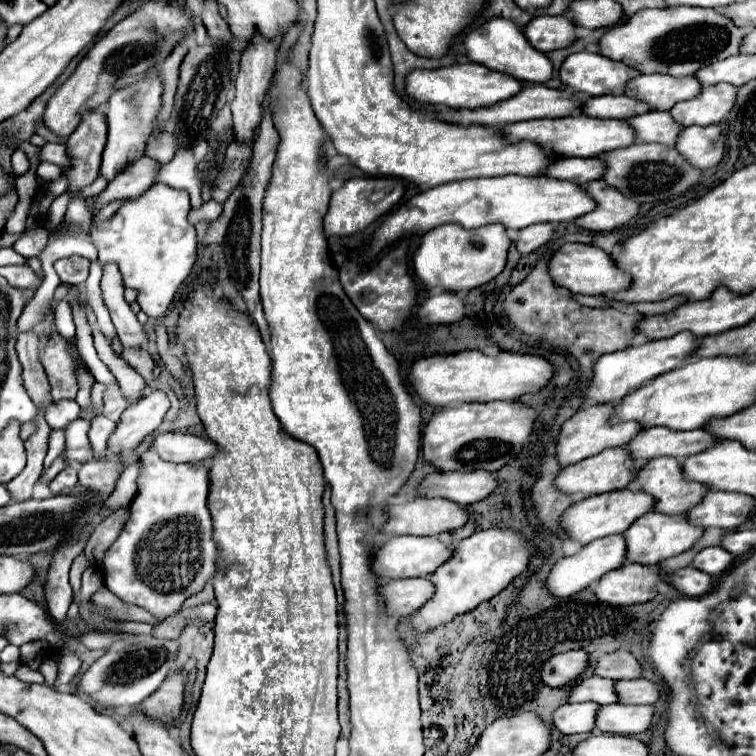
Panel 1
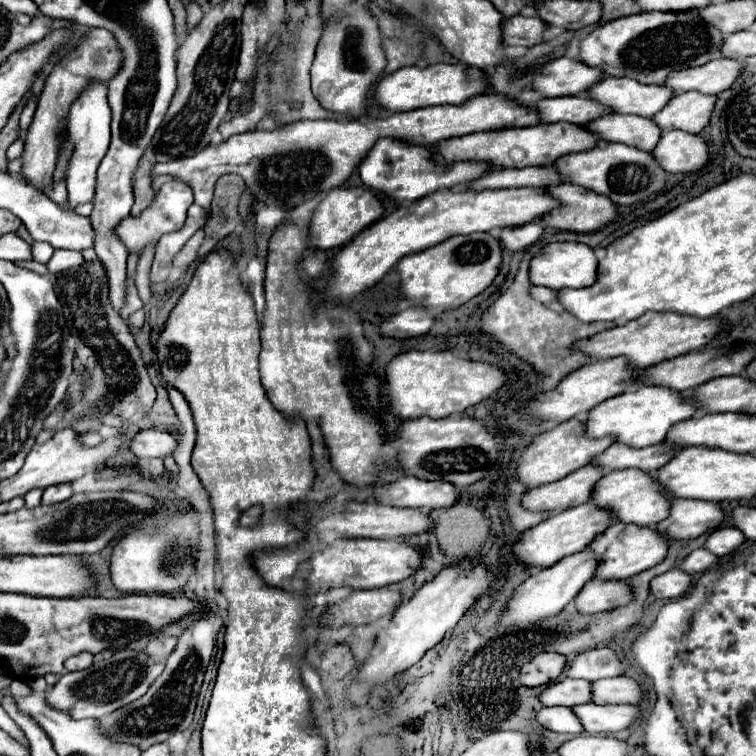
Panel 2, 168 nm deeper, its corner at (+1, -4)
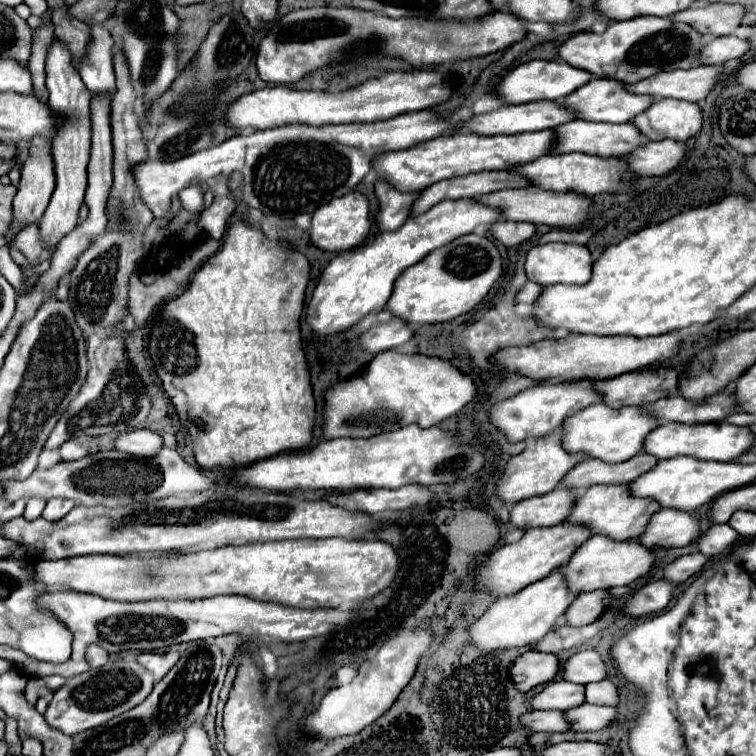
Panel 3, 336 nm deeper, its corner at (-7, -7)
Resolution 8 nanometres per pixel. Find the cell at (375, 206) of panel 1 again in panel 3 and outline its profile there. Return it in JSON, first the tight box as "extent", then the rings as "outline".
{"extent":[310,191,370,251],"outline":[[[354,191],[354,193],[348,193],[344,197],[336,197],[332,199],[330,203],[318,207],[312,215],[312,227],[310,227],[310,239],[316,247],[324,249],[324,251],[348,251],[356,245],[360,245],[366,235],[370,233],[370,205],[368,205],[368,199]]]}

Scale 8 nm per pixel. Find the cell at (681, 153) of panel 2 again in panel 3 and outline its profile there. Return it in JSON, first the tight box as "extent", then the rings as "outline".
{"extent":[622,139,684,177],"outline":[[[664,139],[662,143],[642,143],[638,151],[634,149],[628,155],[622,155],[636,175],[652,177],[652,175],[666,175],[670,173],[682,159],[684,159],[684,143],[674,143]]]}

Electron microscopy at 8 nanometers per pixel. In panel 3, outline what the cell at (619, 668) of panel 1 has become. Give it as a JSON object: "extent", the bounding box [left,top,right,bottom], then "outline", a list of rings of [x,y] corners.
{"extent":[562,649,606,685],"outline":[[[588,649],[588,651],[580,651],[580,653],[572,655],[564,663],[562,677],[566,681],[586,685],[586,683],[592,683],[592,681],[606,679],[606,667],[604,667],[602,657],[594,649]]]}

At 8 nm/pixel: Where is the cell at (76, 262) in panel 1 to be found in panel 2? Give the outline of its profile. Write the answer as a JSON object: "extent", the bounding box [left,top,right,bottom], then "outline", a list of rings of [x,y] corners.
{"extent":[48,250,84,272],"outline":[[[56,250],[54,256],[50,258],[48,262],[48,270],[50,272],[64,272],[64,270],[70,270],[70,268],[76,268],[84,262],[82,254],[80,252],[70,252],[70,250]]]}

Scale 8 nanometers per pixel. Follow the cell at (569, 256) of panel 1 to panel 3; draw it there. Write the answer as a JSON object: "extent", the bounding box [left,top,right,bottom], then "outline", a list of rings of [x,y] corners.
{"extent":[524,243,592,287],"outline":[[[546,243],[536,245],[526,253],[524,263],[528,281],[542,287],[554,283],[582,285],[590,281],[592,257],[584,245]]]}

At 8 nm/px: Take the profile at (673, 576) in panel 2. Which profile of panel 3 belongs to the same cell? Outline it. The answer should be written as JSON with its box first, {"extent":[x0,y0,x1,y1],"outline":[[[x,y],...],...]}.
{"extent":[622,579,676,617],"outline":[[[666,579],[650,581],[648,585],[644,585],[640,591],[636,591],[624,603],[622,611],[628,617],[644,617],[644,615],[650,615],[650,613],[658,613],[658,611],[666,609],[666,605],[670,603],[674,589],[676,587],[672,583],[668,583]]]}

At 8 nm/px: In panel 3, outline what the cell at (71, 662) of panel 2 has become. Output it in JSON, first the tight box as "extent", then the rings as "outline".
{"extent":[86,645,108,667],"outline":[[[90,645],[86,649],[86,659],[88,659],[90,667],[102,667],[108,661],[108,651],[104,651],[100,645]]]}

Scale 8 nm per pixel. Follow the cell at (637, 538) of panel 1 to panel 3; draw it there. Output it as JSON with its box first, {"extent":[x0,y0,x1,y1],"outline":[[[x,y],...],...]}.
{"extent":[556,535,654,595],"outline":[[[592,535],[588,541],[582,543],[582,547],[578,547],[574,551],[574,555],[568,559],[568,563],[564,567],[558,567],[556,571],[562,573],[562,577],[568,585],[568,591],[572,595],[580,595],[586,591],[630,585],[634,579],[646,575],[650,571],[652,563],[654,563],[652,553],[642,551],[642,547],[638,547],[634,543],[634,539],[618,543],[614,539],[606,539],[604,535]]]}

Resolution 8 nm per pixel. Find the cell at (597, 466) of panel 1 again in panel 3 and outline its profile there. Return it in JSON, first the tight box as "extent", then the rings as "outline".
{"extent":[510,487,574,531],"outline":[[[556,487],[542,497],[530,497],[526,501],[518,501],[510,511],[510,523],[522,531],[532,527],[552,527],[566,519],[566,511],[570,511],[570,503],[574,503],[572,491],[562,491]]]}

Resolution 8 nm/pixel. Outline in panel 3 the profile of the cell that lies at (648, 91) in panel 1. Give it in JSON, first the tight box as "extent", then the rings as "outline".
{"extent":[560,79,654,123],"outline":[[[592,79],[560,103],[574,111],[576,119],[602,121],[602,123],[626,123],[630,119],[612,117],[634,117],[644,111],[654,99],[648,95],[630,95],[622,83],[614,79]]]}

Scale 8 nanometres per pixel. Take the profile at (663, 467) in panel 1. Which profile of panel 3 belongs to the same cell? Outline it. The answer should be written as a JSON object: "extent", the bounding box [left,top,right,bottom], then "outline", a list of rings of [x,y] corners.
{"extent":[566,485,660,541],"outline":[[[626,485],[590,487],[580,497],[576,497],[574,507],[566,517],[566,521],[588,527],[592,535],[606,535],[614,541],[628,541],[628,539],[636,539],[638,533],[642,533],[642,527],[646,527],[646,519],[650,519],[650,513],[654,513],[656,509],[660,509],[658,503],[654,503],[652,499],[634,499],[626,491]]]}

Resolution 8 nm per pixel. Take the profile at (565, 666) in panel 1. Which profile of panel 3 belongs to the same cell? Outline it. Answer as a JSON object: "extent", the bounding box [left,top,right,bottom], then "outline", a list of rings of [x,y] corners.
{"extent":[510,649,558,691],"outline":[[[536,649],[522,653],[510,665],[510,679],[518,691],[530,691],[536,685],[550,683],[558,673],[558,659],[552,653],[540,653]]]}

